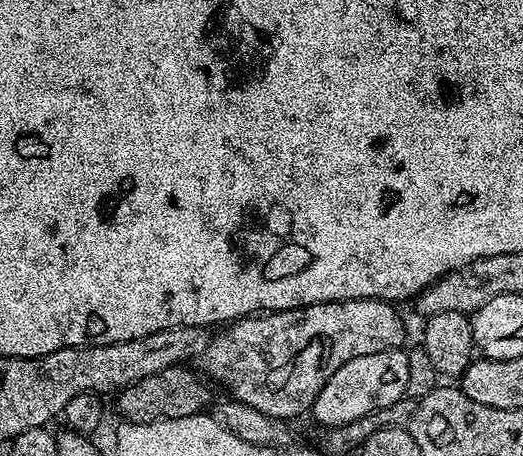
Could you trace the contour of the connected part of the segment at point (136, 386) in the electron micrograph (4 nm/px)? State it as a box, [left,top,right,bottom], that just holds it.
[116,365,214,423]

